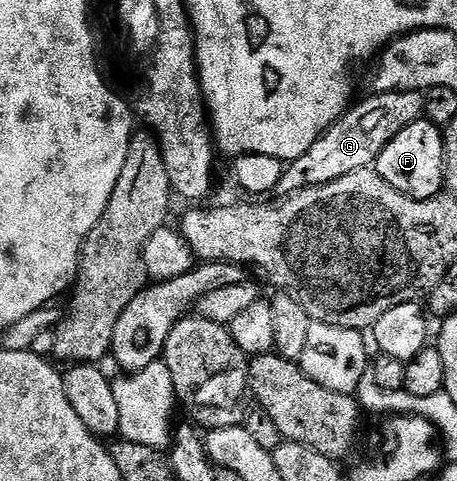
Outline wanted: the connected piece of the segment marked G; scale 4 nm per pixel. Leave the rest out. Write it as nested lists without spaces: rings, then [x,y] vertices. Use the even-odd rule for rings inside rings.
[[[381,91],[372,96],[372,99],[367,99],[364,103],[356,102],[329,130],[317,137],[317,141],[313,141],[313,145],[309,145],[309,149],[305,149],[301,157],[290,160],[284,166],[281,181],[277,181],[274,190],[280,200],[288,199],[290,195],[296,195],[310,187],[337,181],[337,177],[345,177],[345,173],[357,173],[357,169],[366,167],[374,168],[385,145],[389,145],[389,141],[393,141],[393,137],[397,137],[401,129],[424,118],[424,92]]]

